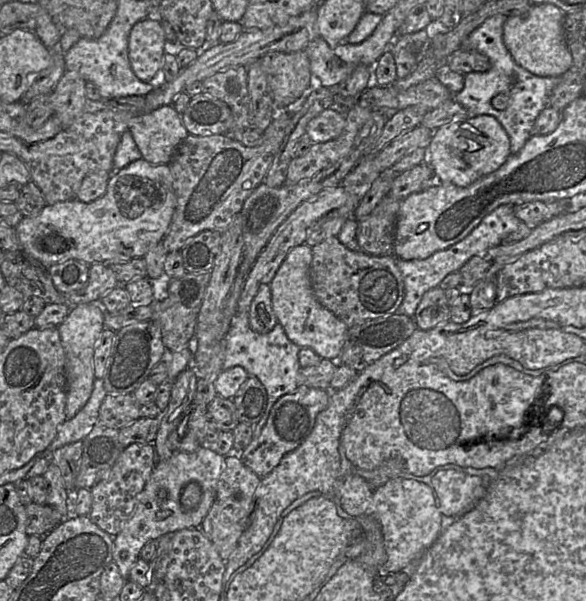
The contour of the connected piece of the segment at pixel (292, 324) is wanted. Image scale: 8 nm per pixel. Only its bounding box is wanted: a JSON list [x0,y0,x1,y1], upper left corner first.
[269,244,348,361]

